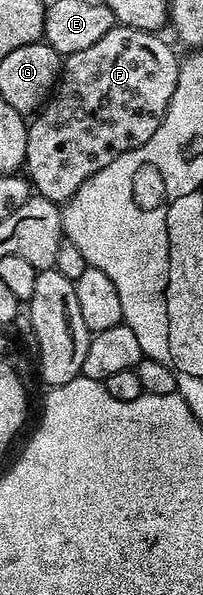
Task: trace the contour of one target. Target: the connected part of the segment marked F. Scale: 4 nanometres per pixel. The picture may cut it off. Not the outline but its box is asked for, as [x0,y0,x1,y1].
[25,24,181,204]

